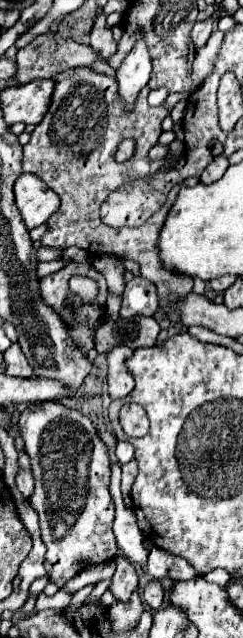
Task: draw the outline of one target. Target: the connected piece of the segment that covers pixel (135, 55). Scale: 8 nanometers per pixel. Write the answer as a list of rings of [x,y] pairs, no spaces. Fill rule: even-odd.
[[[138,39],[134,49],[128,53],[128,57],[122,61],[120,69],[116,71],[118,97],[124,103],[124,111],[132,111],[136,97],[150,81],[150,71],[152,71],[150,55],[148,55],[142,39]]]

